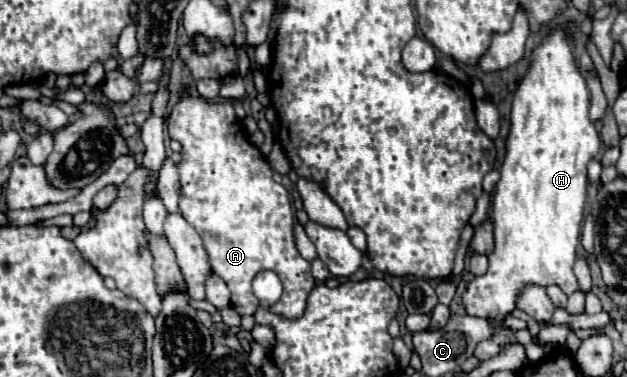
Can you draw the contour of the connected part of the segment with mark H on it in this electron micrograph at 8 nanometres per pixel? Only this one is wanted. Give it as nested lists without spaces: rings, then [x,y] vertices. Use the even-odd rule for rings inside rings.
[[[555,29],[533,51],[531,67],[515,93],[511,107],[511,131],[507,137],[507,155],[501,165],[501,179],[495,185],[493,193],[495,249],[489,255],[487,273],[475,277],[463,293],[463,307],[467,315],[499,323],[491,327],[491,337],[477,345],[477,359],[491,359],[499,355],[505,345],[519,343],[515,331],[505,325],[505,319],[511,317],[513,311],[517,311],[517,301],[525,287],[557,285],[571,295],[579,289],[573,265],[579,249],[583,209],[587,201],[587,163],[593,155],[597,155],[599,145],[599,135],[589,119],[589,91],[585,77],[575,67],[571,47],[565,39],[563,29]]]

